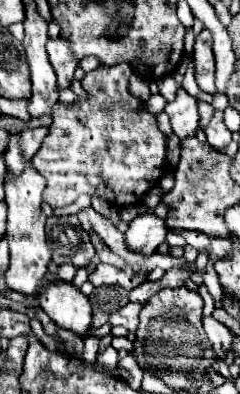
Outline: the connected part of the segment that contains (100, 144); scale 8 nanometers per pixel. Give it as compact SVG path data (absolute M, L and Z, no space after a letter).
M125 64L95 68L81 80L91 94L87 100L71 106L53 106L49 134L31 160L47 180L43 202L51 208L69 206L81 194L97 194L117 208L137 206L143 196L159 184L165 162L165 134L145 104L129 94L127 80L131 70L125 74L127 68Z

